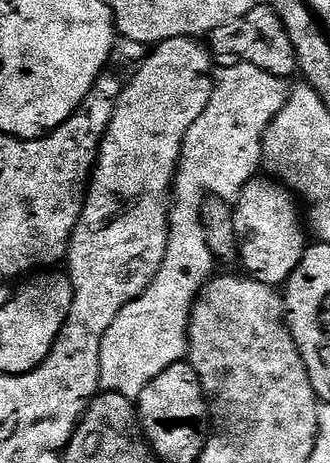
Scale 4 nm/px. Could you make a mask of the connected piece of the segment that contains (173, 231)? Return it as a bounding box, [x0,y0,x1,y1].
[101,66,288,400]

